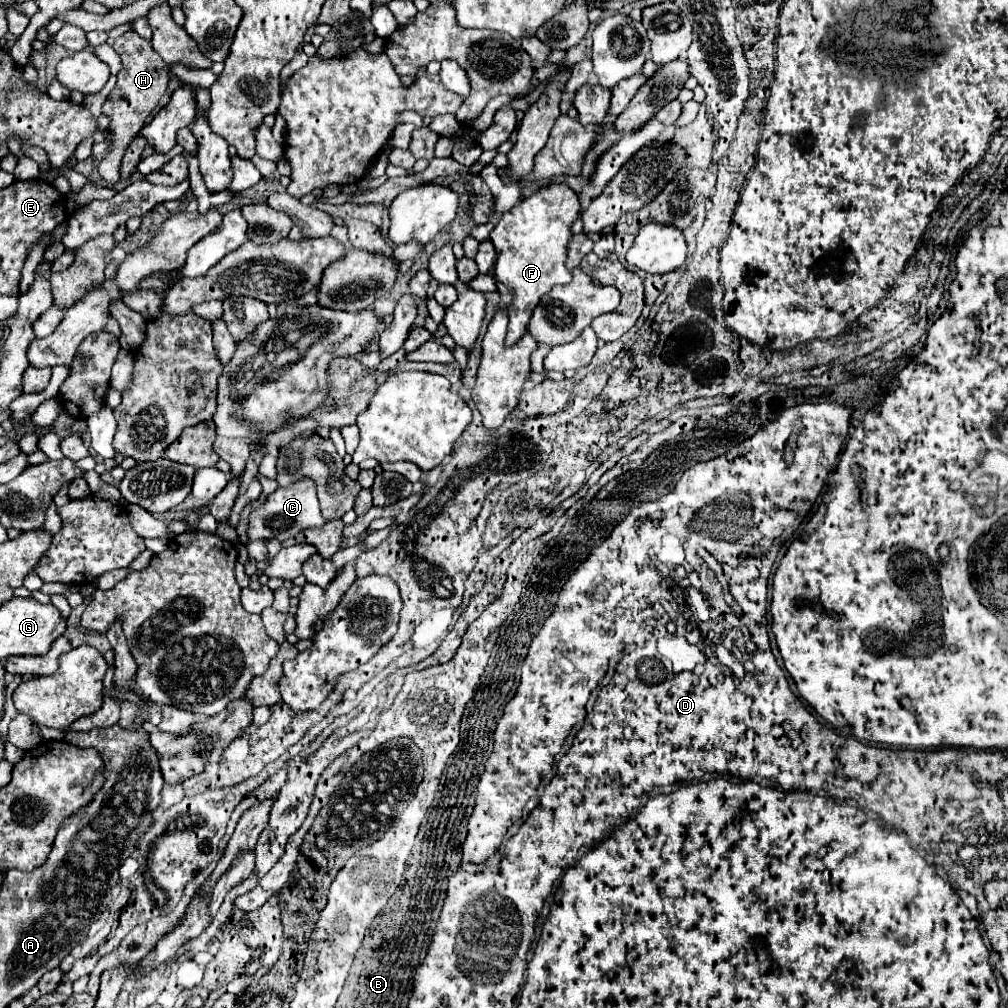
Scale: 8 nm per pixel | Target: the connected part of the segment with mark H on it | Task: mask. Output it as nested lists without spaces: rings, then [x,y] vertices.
[[[127,31],[125,35],[117,37],[113,43],[113,49],[119,53],[123,67],[117,73],[115,89],[107,95],[103,109],[101,109],[103,115],[109,117],[107,131],[111,133],[111,149],[107,151],[107,155],[101,159],[98,166],[101,179],[108,186],[114,186],[119,181],[121,161],[129,143],[135,139],[135,135],[145,125],[145,119],[157,107],[169,83],[169,69],[165,61],[153,51],[151,43],[147,43],[135,31]]]

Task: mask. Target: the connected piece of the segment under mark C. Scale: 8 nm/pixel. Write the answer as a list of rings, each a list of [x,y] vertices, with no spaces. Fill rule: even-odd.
[[[299,479],[295,485],[289,487],[277,487],[277,491],[273,491],[271,495],[267,495],[267,499],[263,503],[259,503],[251,513],[249,513],[249,527],[247,527],[247,555],[249,559],[255,561],[263,561],[263,541],[269,537],[277,537],[281,541],[295,537],[301,529],[305,527],[321,527],[325,525],[325,519],[321,517],[321,509],[319,509],[319,501],[317,501],[317,493],[315,493],[315,485],[311,485],[311,481],[307,479]]]

